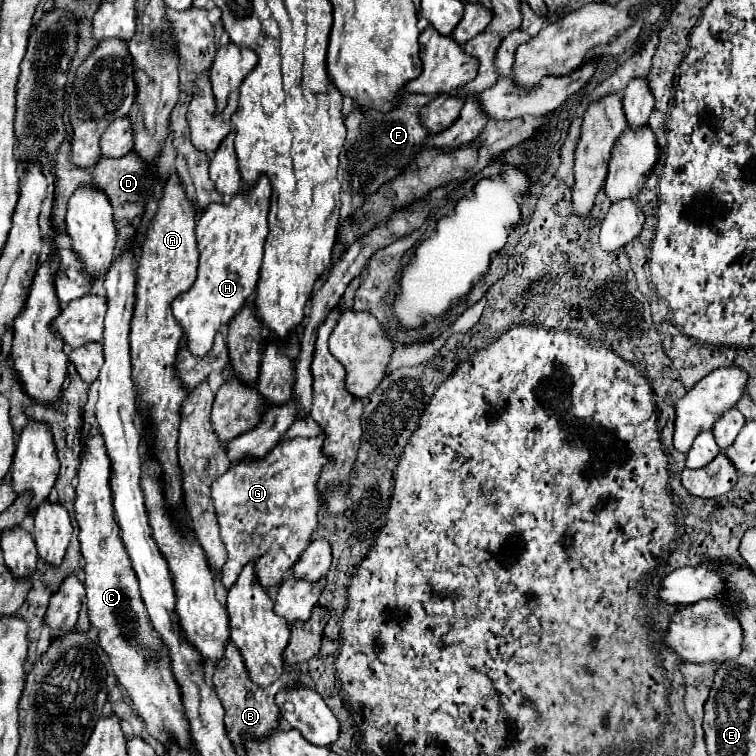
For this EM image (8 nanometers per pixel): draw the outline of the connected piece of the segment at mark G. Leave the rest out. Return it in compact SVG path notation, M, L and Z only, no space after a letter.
M322 436L294 438L276 444L272 452L268 452L262 460L242 460L238 464L232 464L232 468L228 468L226 474L214 480L214 484L210 486L210 498L214 502L214 512L220 524L220 538L228 552L228 560L220 570L220 582L226 590L234 586L242 568L250 562L254 564L254 574L262 588L278 586L282 582L282 576L306 550L306 546L310 544L310 534L316 530L316 516L320 508L316 480L320 476L320 470L328 462L330 460L322 452Z

